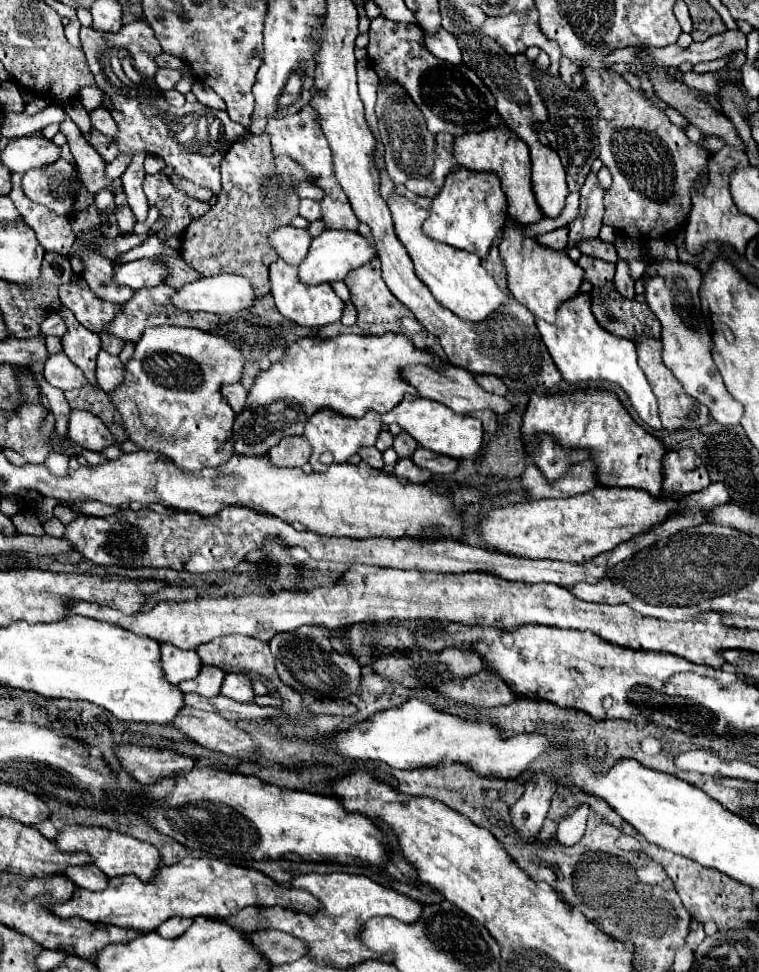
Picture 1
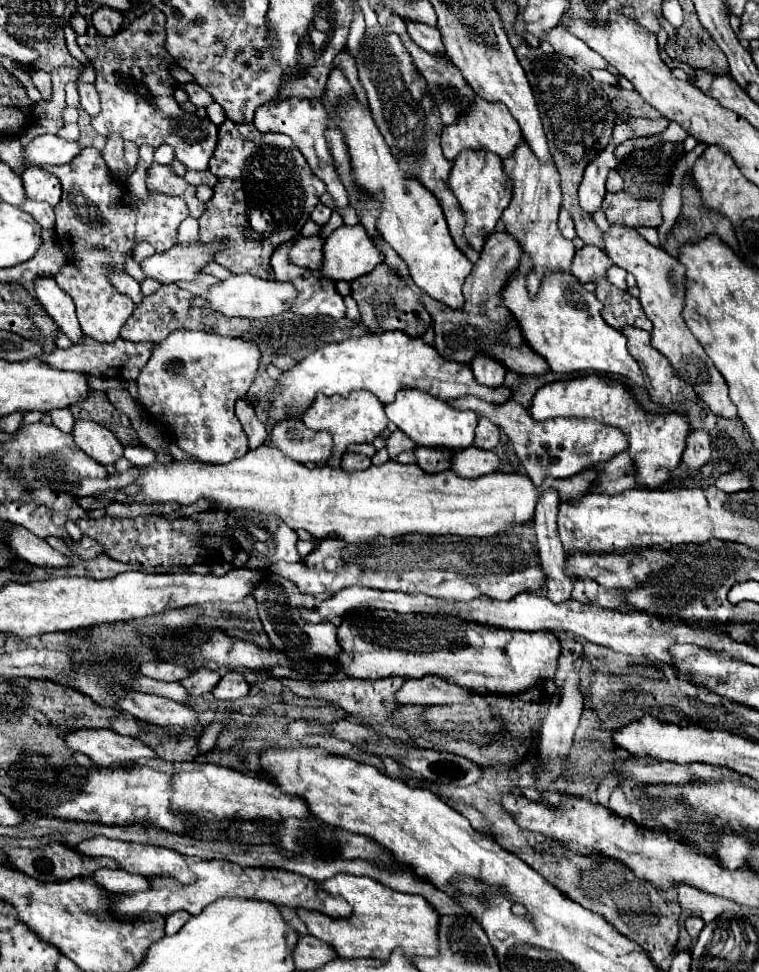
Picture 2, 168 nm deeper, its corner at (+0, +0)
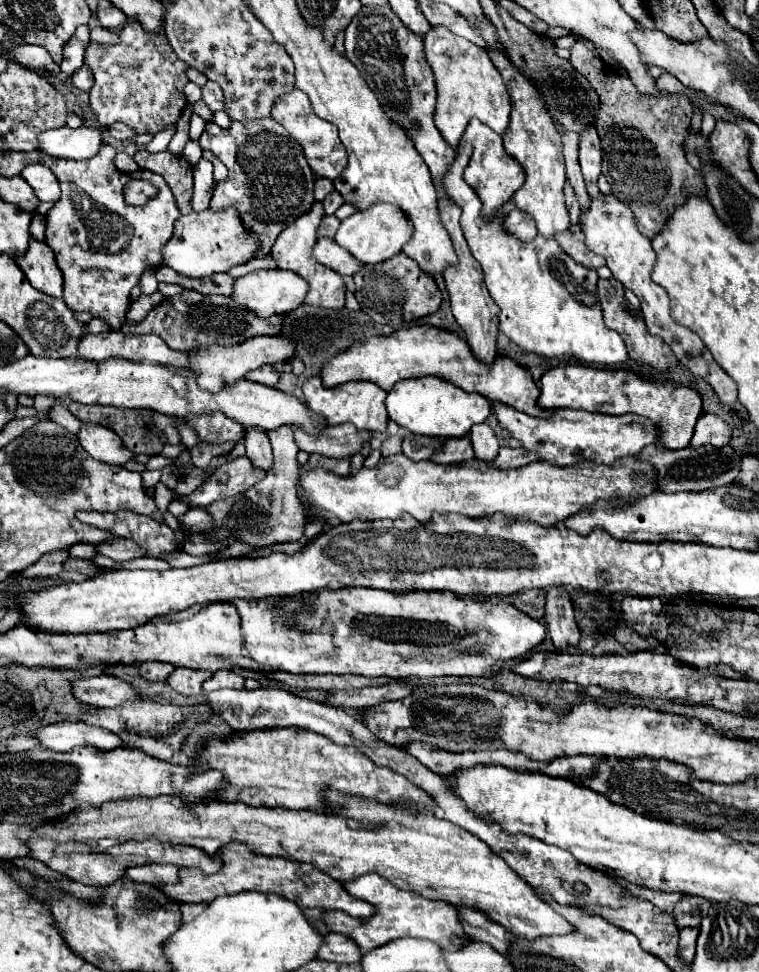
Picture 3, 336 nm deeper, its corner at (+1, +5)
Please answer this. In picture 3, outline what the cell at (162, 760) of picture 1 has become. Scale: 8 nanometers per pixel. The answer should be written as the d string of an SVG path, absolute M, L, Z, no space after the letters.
M62 721L40 727L34 733L34 739L40 747L48 747L54 751L72 751L74 747L96 747L100 751L112 751L122 745L120 737L116 737L108 729L92 727L82 721Z

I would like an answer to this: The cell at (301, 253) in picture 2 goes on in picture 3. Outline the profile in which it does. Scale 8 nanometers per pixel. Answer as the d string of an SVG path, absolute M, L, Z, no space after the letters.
M322 237L318 239L316 247L314 247L314 257L316 261L320 261L322 265L334 269L340 275L356 275L364 265L358 263L346 249L342 249L340 245L336 245L334 239Z

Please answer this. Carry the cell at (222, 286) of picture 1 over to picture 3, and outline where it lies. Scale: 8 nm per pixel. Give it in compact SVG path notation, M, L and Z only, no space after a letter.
M262 269L262 271L252 271L244 277L240 277L234 285L234 299L236 303L248 307L250 311L254 311L260 317L272 317L272 315L280 315L280 313L288 313L294 311L296 307L300 307L304 303L304 297L308 293L308 283L292 273L292 271L282 271L282 269Z

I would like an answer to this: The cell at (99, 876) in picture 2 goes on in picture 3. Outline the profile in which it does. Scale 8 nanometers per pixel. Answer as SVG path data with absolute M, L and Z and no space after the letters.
M140 865L140 867L130 867L126 871L126 877L130 877L132 881L138 883L148 883L148 885L170 885L170 883L178 883L180 867L176 865Z

